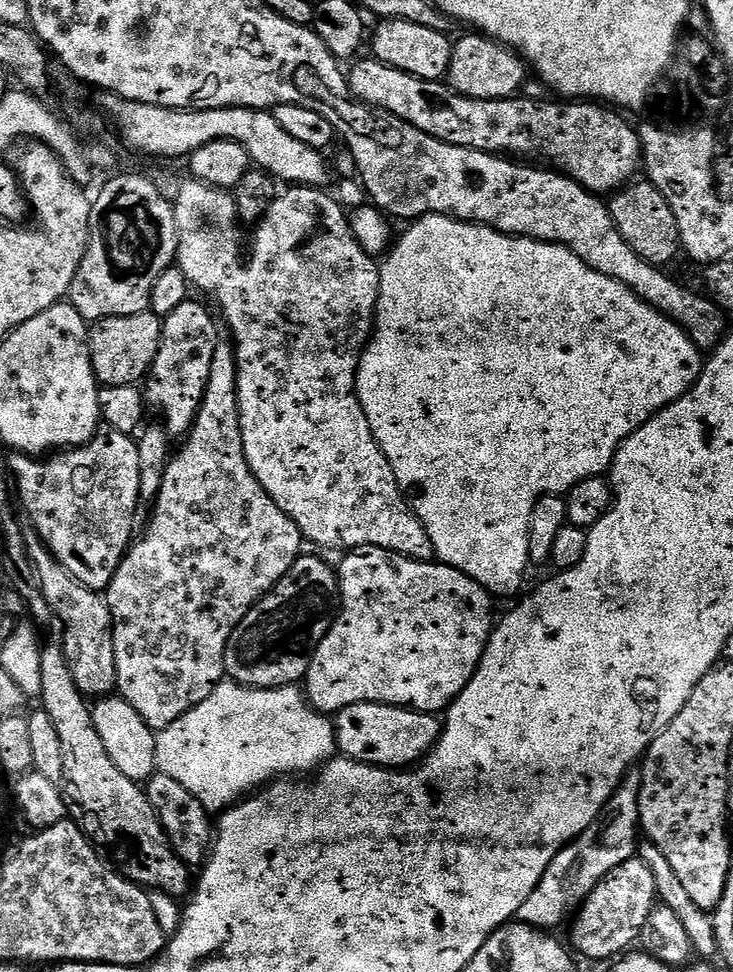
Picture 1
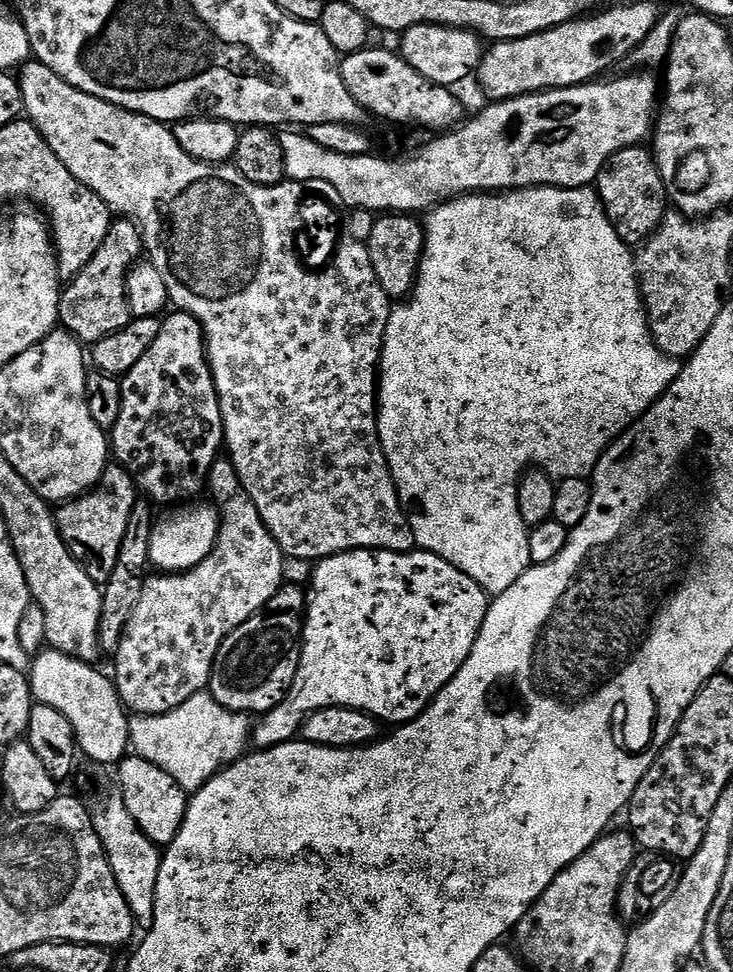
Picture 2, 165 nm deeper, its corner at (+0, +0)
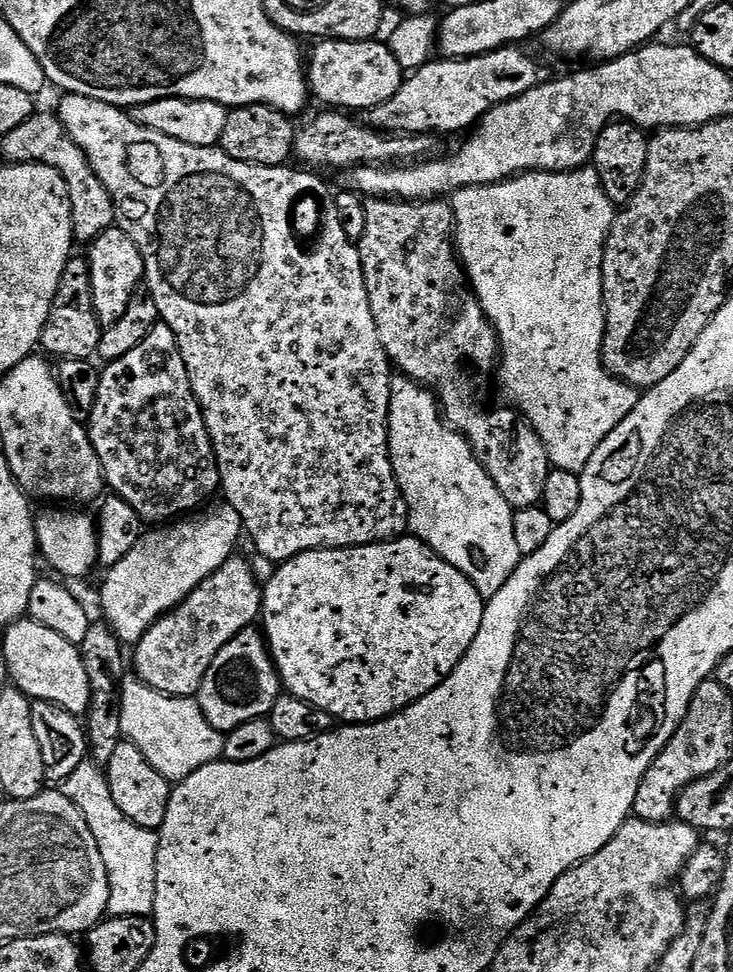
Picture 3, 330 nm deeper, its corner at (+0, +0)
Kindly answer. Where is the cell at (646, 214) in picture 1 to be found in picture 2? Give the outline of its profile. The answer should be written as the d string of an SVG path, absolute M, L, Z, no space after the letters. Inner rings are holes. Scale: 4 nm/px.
M647 147L623 148L613 154L602 166L594 191L604 203L604 212L610 218L618 238L629 246L640 246L660 228L664 213L669 211L668 192L658 174L656 159Z

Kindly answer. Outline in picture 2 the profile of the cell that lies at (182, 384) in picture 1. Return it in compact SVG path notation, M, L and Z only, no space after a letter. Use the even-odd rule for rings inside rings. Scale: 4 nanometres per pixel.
M179 310L169 311L160 320L158 338L154 338L154 343L151 344L150 350L146 350L146 354L142 354L142 359L120 380L120 394L122 396L121 410L118 414L116 425L110 429L110 452L114 457L115 463L119 467L125 468L130 474L130 478L136 484L137 493L156 506L161 506L160 504L176 506L181 502L188 502L193 498L199 497L196 495L202 490L205 491L208 475L212 473L214 462L221 455L224 442L224 427L222 426L222 414L220 413L220 399L216 393L212 371L208 366L208 351L204 348L204 327L198 322L198 318L194 318L190 314Z

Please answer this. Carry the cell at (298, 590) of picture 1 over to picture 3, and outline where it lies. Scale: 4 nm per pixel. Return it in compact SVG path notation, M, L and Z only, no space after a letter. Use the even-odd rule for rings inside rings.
M253 626L243 628L234 638L230 638L230 642L226 642L226 646L222 646L222 650L218 650L194 699L206 722L210 722L214 730L227 734L246 722L267 717L281 694L280 675L276 672L276 663L268 651L263 631Z

